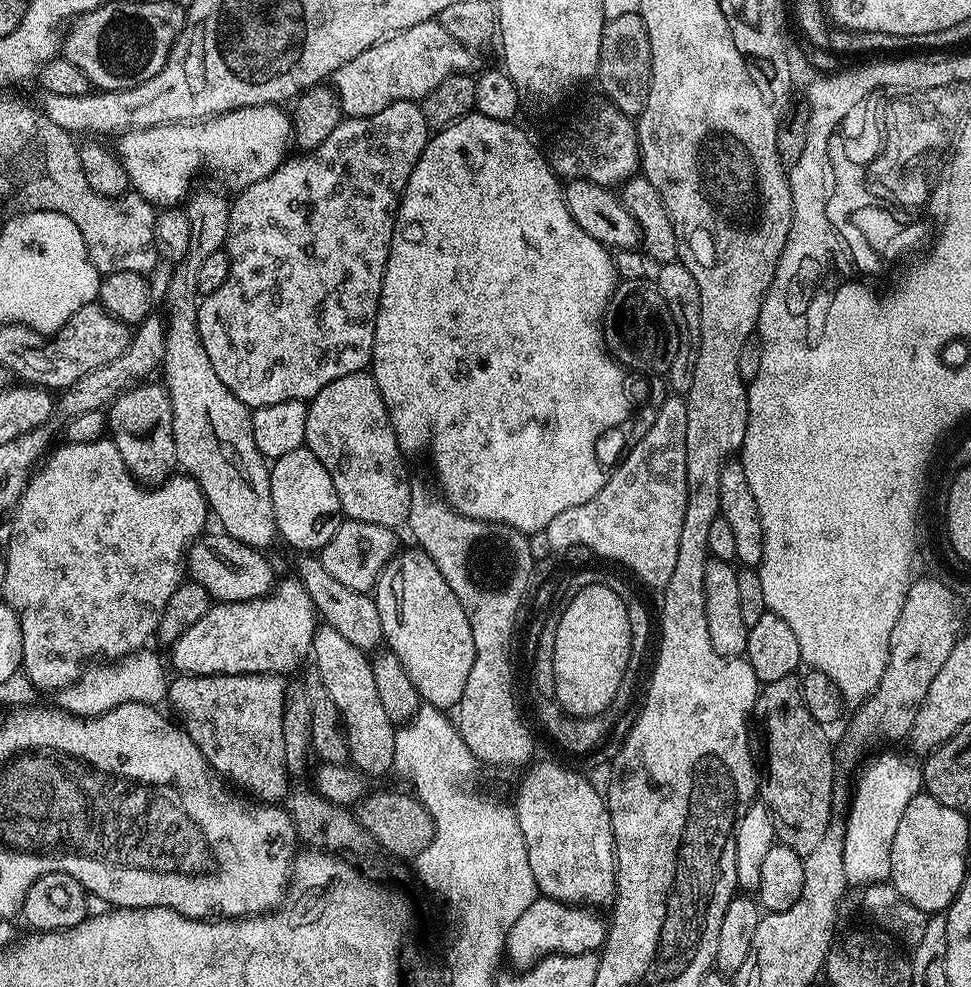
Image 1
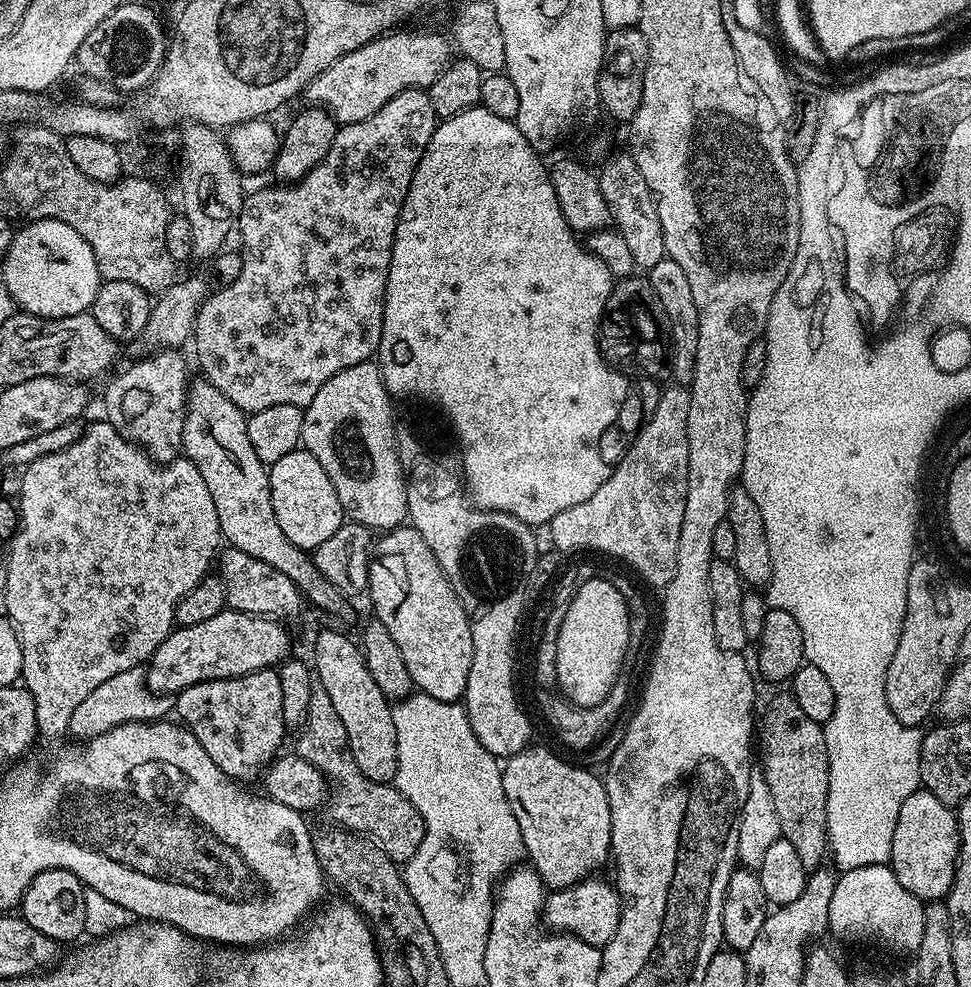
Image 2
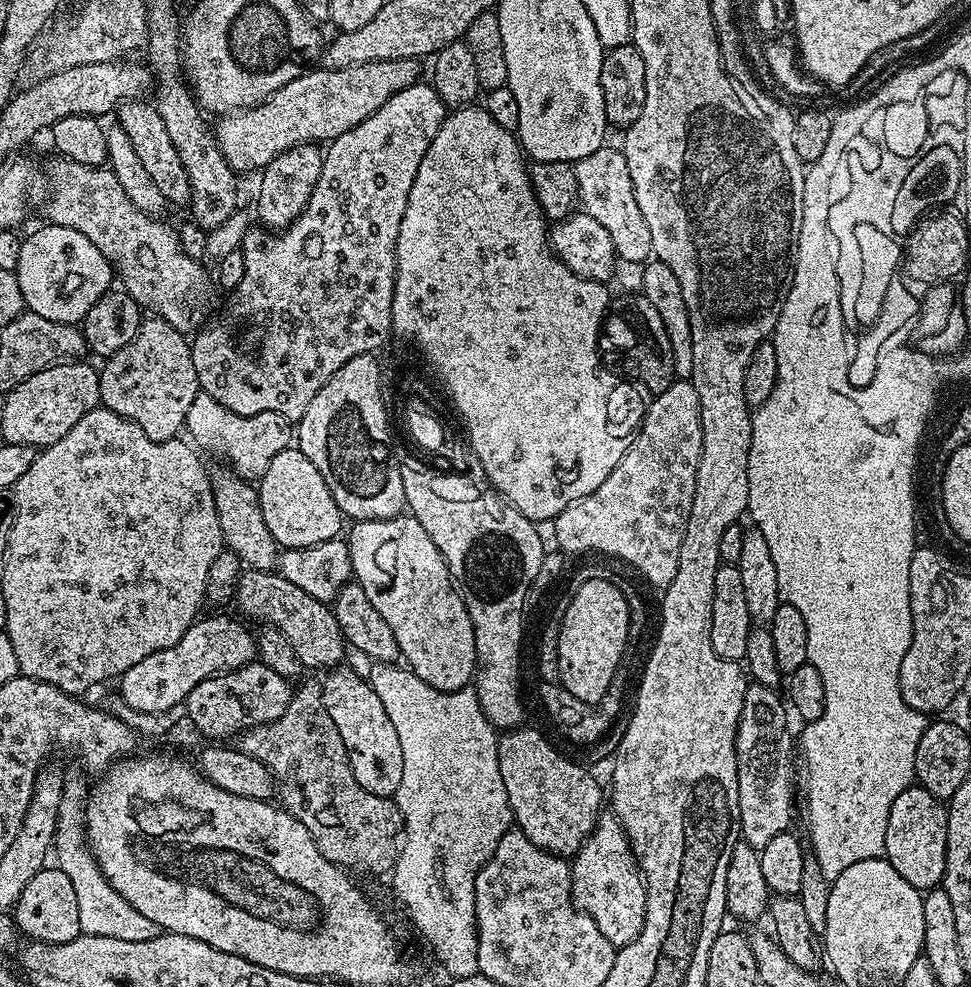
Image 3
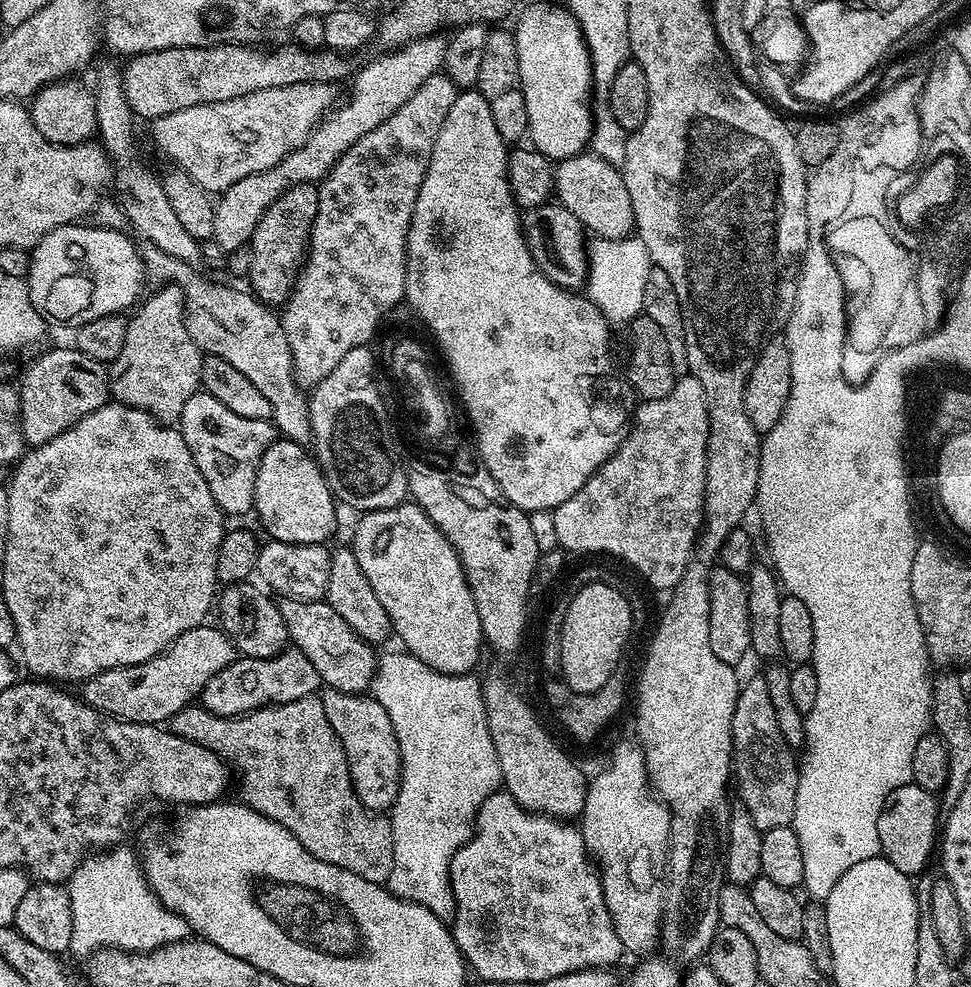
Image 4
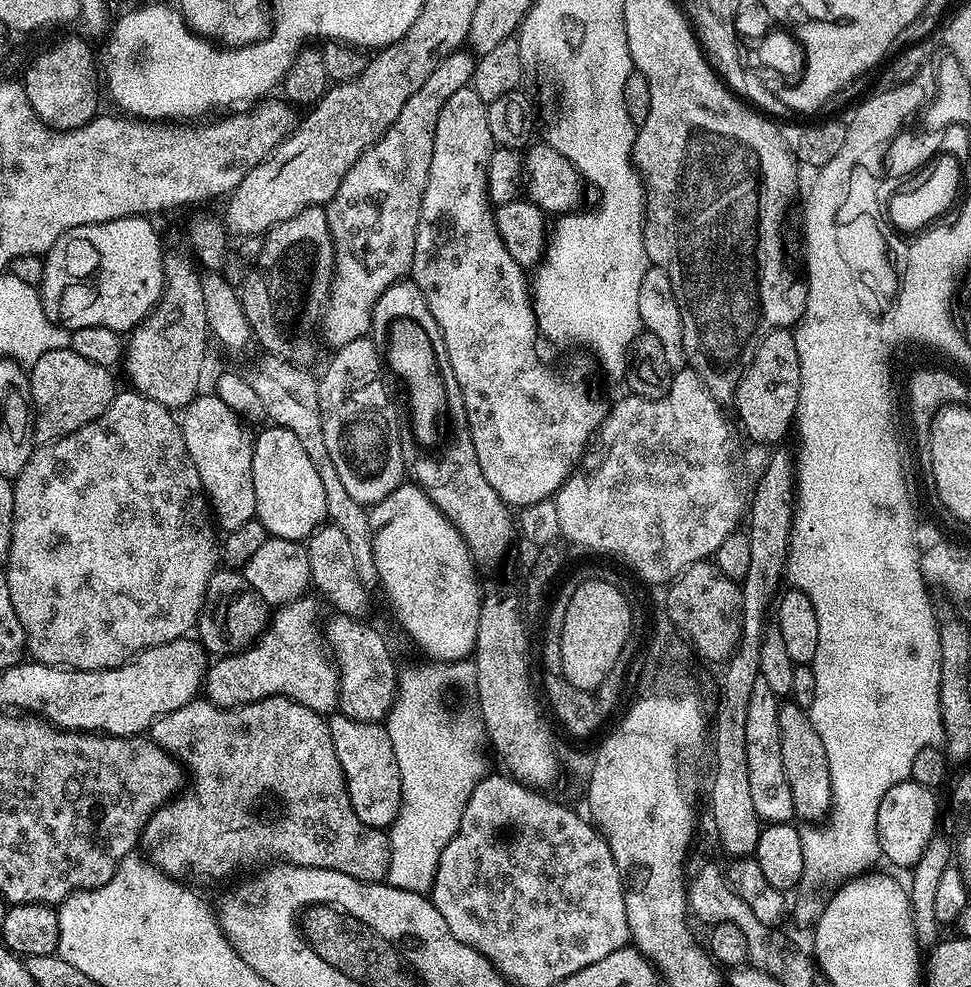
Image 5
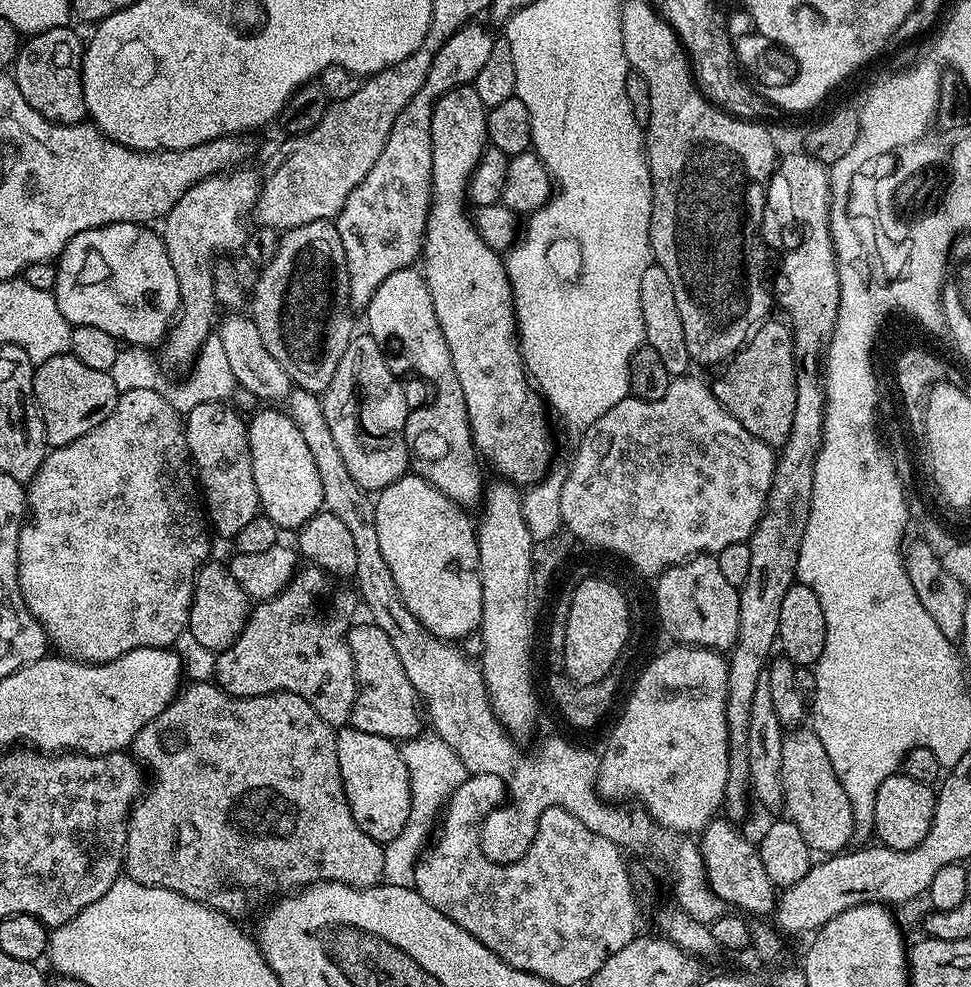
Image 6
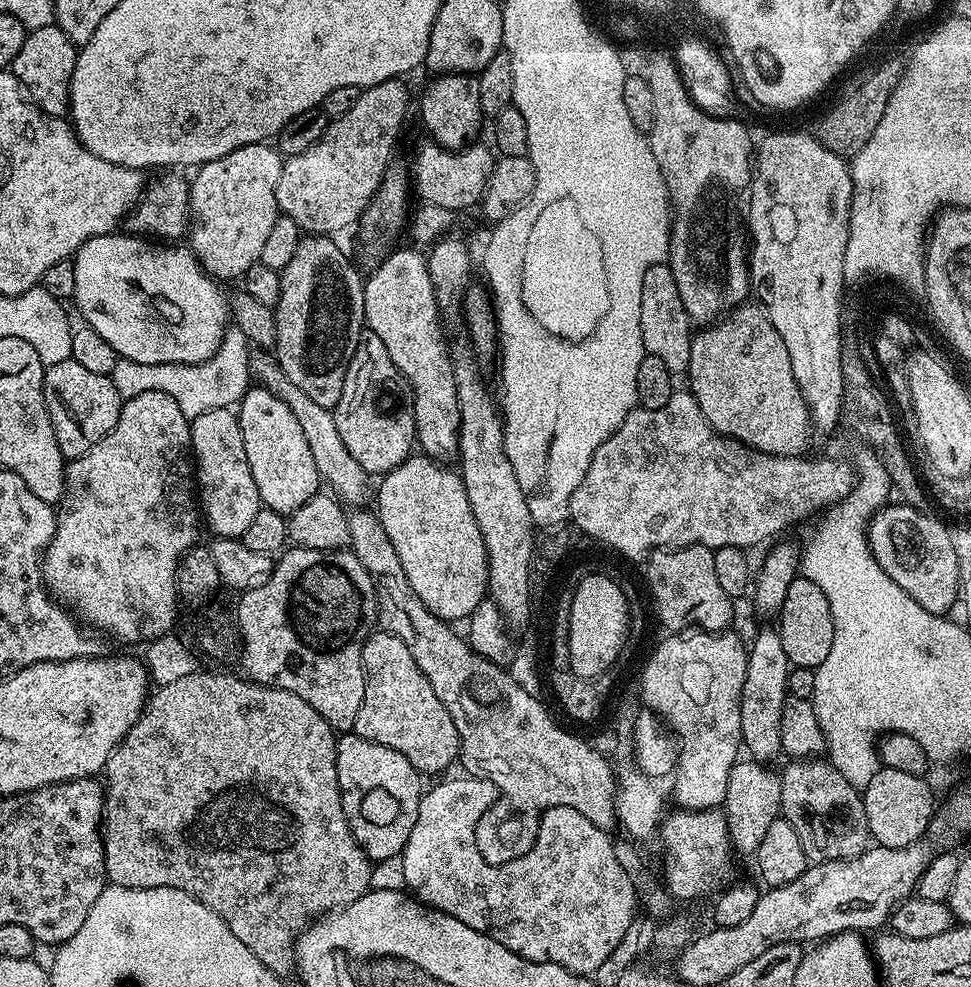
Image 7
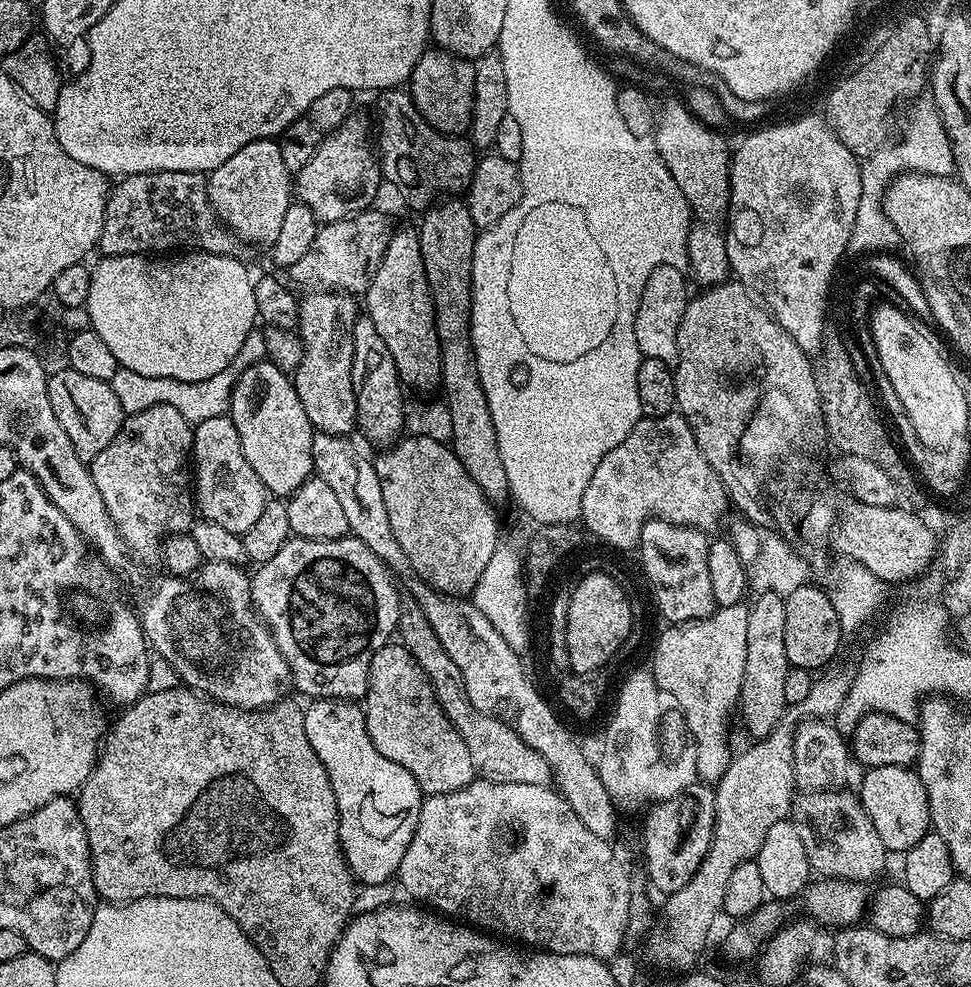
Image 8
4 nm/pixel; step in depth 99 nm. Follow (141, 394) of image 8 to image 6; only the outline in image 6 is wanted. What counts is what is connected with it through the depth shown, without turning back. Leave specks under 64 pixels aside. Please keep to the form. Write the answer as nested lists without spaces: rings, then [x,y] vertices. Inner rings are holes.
[[[217,333],[208,336],[206,342],[200,347],[199,354],[194,359],[189,374],[184,382],[170,382],[169,378],[156,366],[150,358],[151,351],[136,345],[121,347],[116,361],[113,363],[110,374],[114,386],[120,393],[126,390],[153,389],[167,398],[174,406],[176,412],[186,414],[203,402],[216,403],[229,399],[236,390],[236,383],[227,361],[226,350],[223,349],[222,340]]]

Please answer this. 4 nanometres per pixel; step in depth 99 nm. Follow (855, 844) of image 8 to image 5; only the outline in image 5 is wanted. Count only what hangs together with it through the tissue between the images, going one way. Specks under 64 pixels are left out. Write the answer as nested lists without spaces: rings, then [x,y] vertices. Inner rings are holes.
[[[781,703],[778,710],[778,738],[782,742],[782,770],[786,770],[786,782],[790,782],[790,798],[794,798],[796,816],[804,819],[804,822],[825,817],[832,805],[830,766],[826,746],[822,746],[822,738],[818,738],[818,730],[814,730],[811,715],[797,704]]]

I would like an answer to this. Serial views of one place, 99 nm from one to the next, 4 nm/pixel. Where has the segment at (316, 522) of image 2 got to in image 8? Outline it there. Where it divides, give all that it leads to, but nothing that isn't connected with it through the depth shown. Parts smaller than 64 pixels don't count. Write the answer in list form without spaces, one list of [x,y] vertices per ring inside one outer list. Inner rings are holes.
[[[265,358],[250,365],[233,386],[230,415],[242,438],[242,454],[276,498],[287,498],[314,475],[312,433],[306,410],[298,399],[293,377]]]

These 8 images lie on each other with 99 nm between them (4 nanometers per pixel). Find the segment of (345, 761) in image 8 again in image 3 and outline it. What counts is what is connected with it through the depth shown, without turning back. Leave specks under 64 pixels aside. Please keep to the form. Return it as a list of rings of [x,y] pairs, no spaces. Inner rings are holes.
[[[337,666],[323,677],[322,702],[334,726],[338,726],[338,736],[348,751],[350,770],[354,770],[358,786],[370,794],[395,797],[398,786],[402,786],[402,742],[398,742],[398,730],[394,730],[394,722],[390,722],[367,679],[344,667]]]

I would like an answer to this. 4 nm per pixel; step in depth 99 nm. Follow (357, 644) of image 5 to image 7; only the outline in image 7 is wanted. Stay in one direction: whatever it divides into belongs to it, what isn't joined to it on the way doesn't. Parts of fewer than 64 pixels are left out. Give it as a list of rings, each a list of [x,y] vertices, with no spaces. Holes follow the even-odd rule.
[[[387,630],[373,631],[364,641],[362,662],[364,663],[364,697],[352,732],[390,750],[398,750],[398,754],[407,758],[421,774],[444,772],[451,764],[455,765],[460,755],[460,735],[454,726],[454,718],[450,718],[446,706],[438,702],[438,694],[434,694],[434,686],[430,686],[430,682],[426,682],[426,674],[418,670],[418,662],[414,662],[410,650],[406,650],[406,645],[402,643],[402,638]]]

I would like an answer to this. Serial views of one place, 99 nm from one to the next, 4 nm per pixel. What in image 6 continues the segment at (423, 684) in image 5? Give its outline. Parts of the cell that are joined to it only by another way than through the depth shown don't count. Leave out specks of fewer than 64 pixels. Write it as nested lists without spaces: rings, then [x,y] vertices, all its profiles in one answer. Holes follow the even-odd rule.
[[[421,734],[407,741],[402,751],[410,778],[412,805],[410,806],[410,818],[406,826],[402,826],[402,834],[398,834],[398,838],[384,845],[383,883],[410,888],[416,883],[416,865],[420,863],[422,853],[429,843],[428,835],[431,832],[433,835],[434,825],[442,809],[447,805],[453,790],[462,786],[462,782],[468,779],[470,773],[464,768],[464,763],[458,758],[456,751],[442,737],[435,734],[429,734],[429,736]],[[432,823],[434,823],[433,828]],[[424,843],[426,843],[425,848]]]

